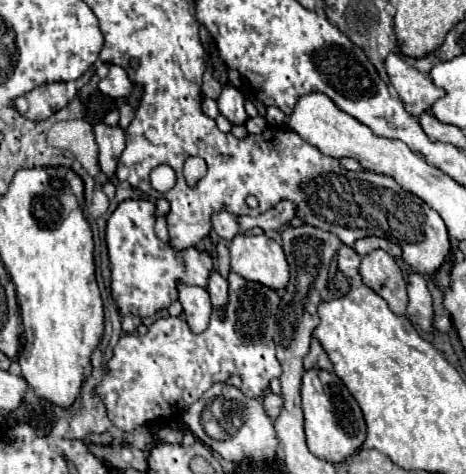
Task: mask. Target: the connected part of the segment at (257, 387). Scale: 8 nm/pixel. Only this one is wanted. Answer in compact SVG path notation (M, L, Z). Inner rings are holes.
M236 273L228 275L228 285L224 319L222 309L214 309L210 325L202 333L192 333L186 319L168 315L154 321L142 337L120 337L102 381L96 385L96 395L102 399L110 421L122 431L132 431L158 417L184 413L206 389L226 381L230 375L242 379L242 393L248 397L262 397L270 381L280 377L282 367L272 341L274 315L280 303L278 293L266 285L246 281Z

